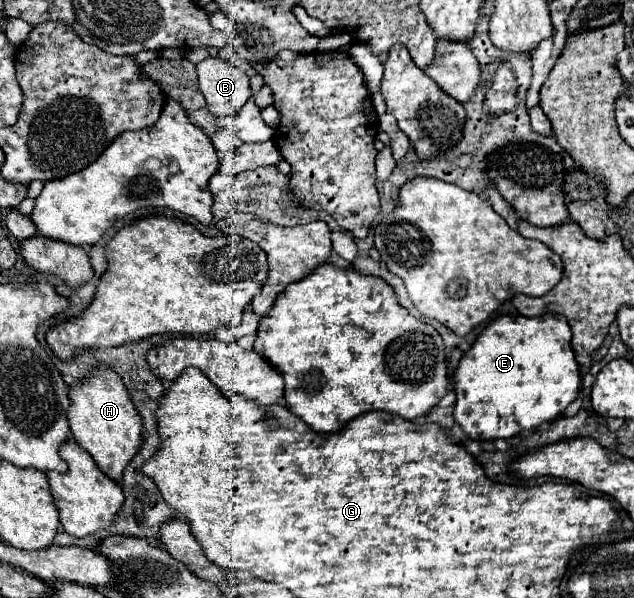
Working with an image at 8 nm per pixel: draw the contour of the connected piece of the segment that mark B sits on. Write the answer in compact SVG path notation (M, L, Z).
M207 57L197 63L199 89L215 117L229 117L239 111L253 95L245 71L233 67L221 57Z

